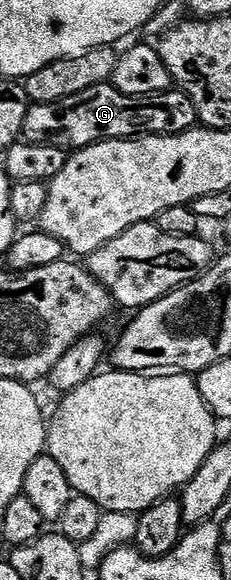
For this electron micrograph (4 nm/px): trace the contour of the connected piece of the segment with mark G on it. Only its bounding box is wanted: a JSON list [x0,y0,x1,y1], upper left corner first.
[22,83,198,153]

